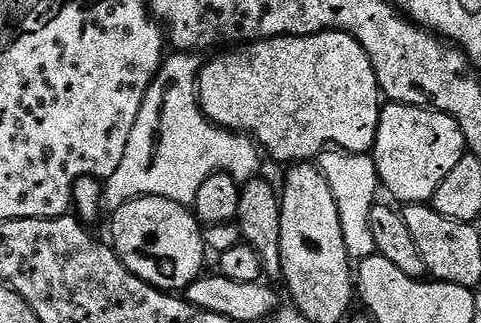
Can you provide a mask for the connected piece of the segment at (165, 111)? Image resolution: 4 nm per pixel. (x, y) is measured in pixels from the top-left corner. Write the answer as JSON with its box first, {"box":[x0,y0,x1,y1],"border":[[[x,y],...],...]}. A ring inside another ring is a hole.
{"box":[104,51,263,210],"border":[[[190,51],[171,52],[154,76],[154,82],[144,95],[140,115],[136,115],[136,127],[132,127],[132,135],[128,135],[124,159],[120,159],[120,167],[116,167],[112,176],[105,178],[104,205],[107,210],[119,209],[124,202],[146,194],[190,207],[193,206],[196,191],[200,191],[204,179],[208,179],[213,173],[226,173],[239,183],[251,181],[259,174],[257,171],[263,161],[259,146],[247,134],[221,129],[202,114],[202,106],[198,103],[200,61],[194,57],[197,56]]]}

